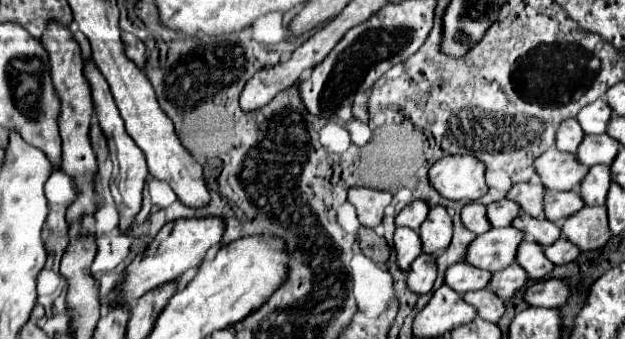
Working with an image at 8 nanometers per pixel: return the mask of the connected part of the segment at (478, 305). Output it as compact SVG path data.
M479 289L479 291L469 291L463 295L463 299L477 309L477 315L485 321L499 323L499 319L505 315L505 301L497 297L491 289Z

